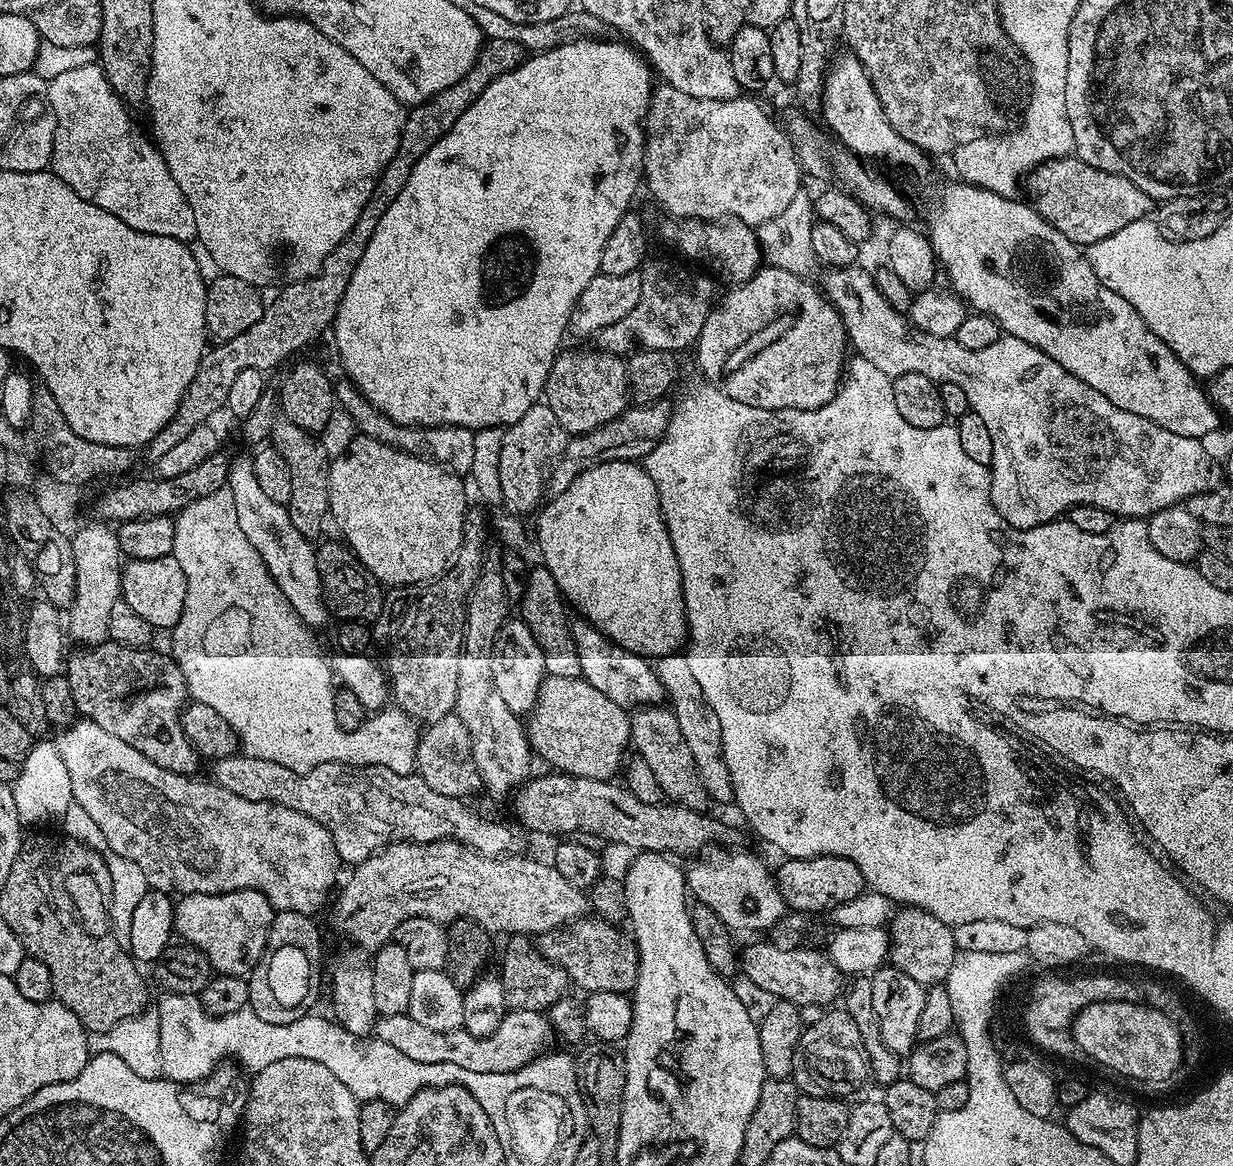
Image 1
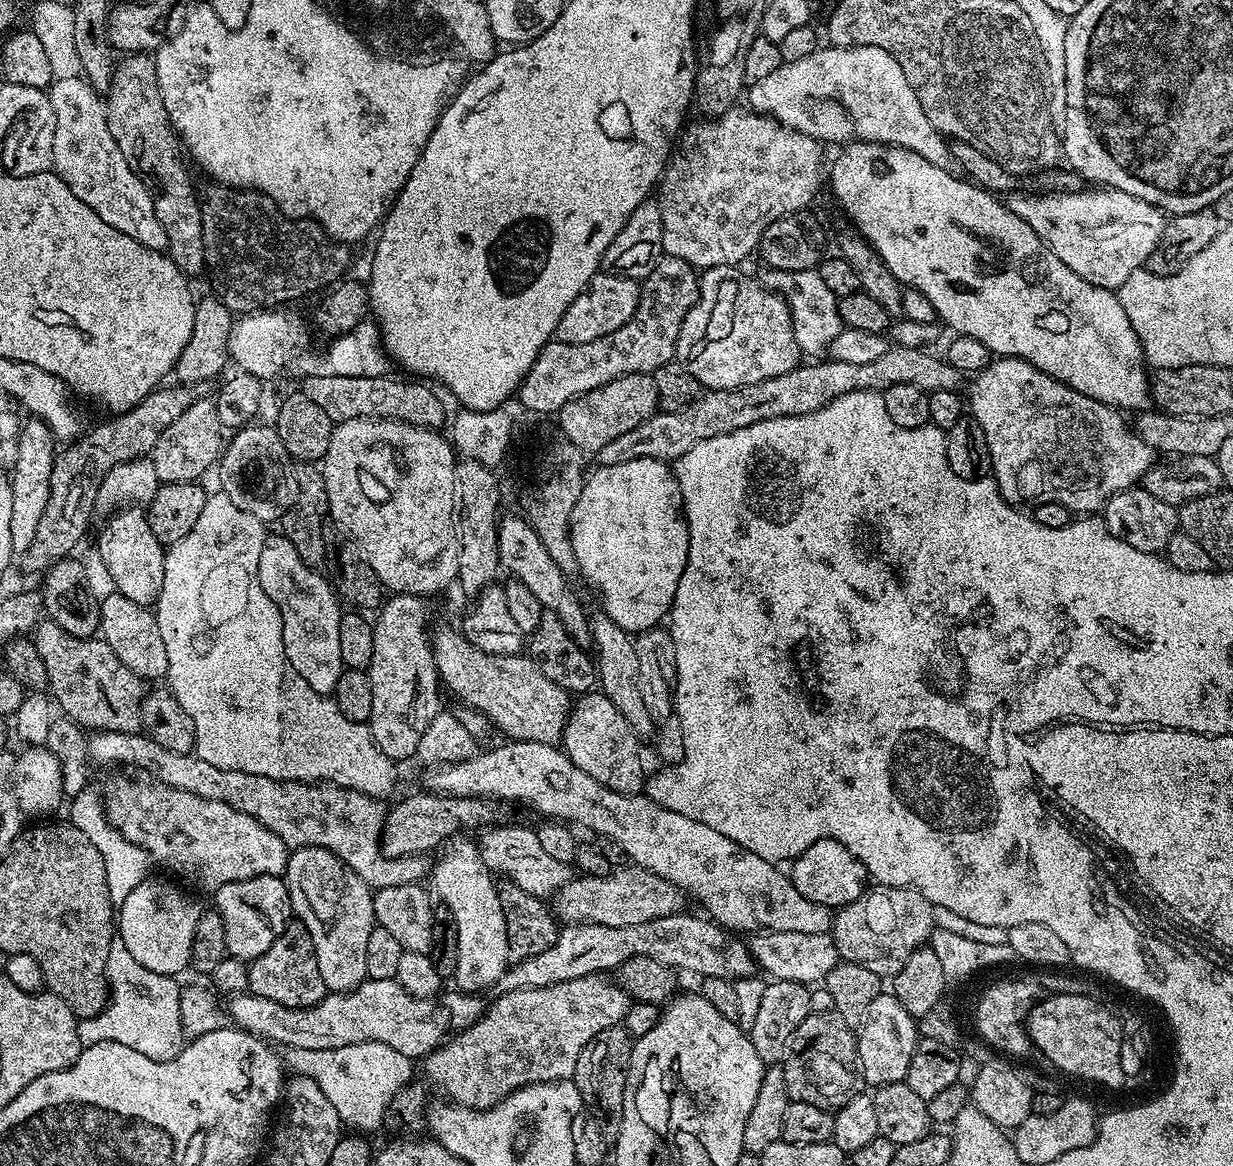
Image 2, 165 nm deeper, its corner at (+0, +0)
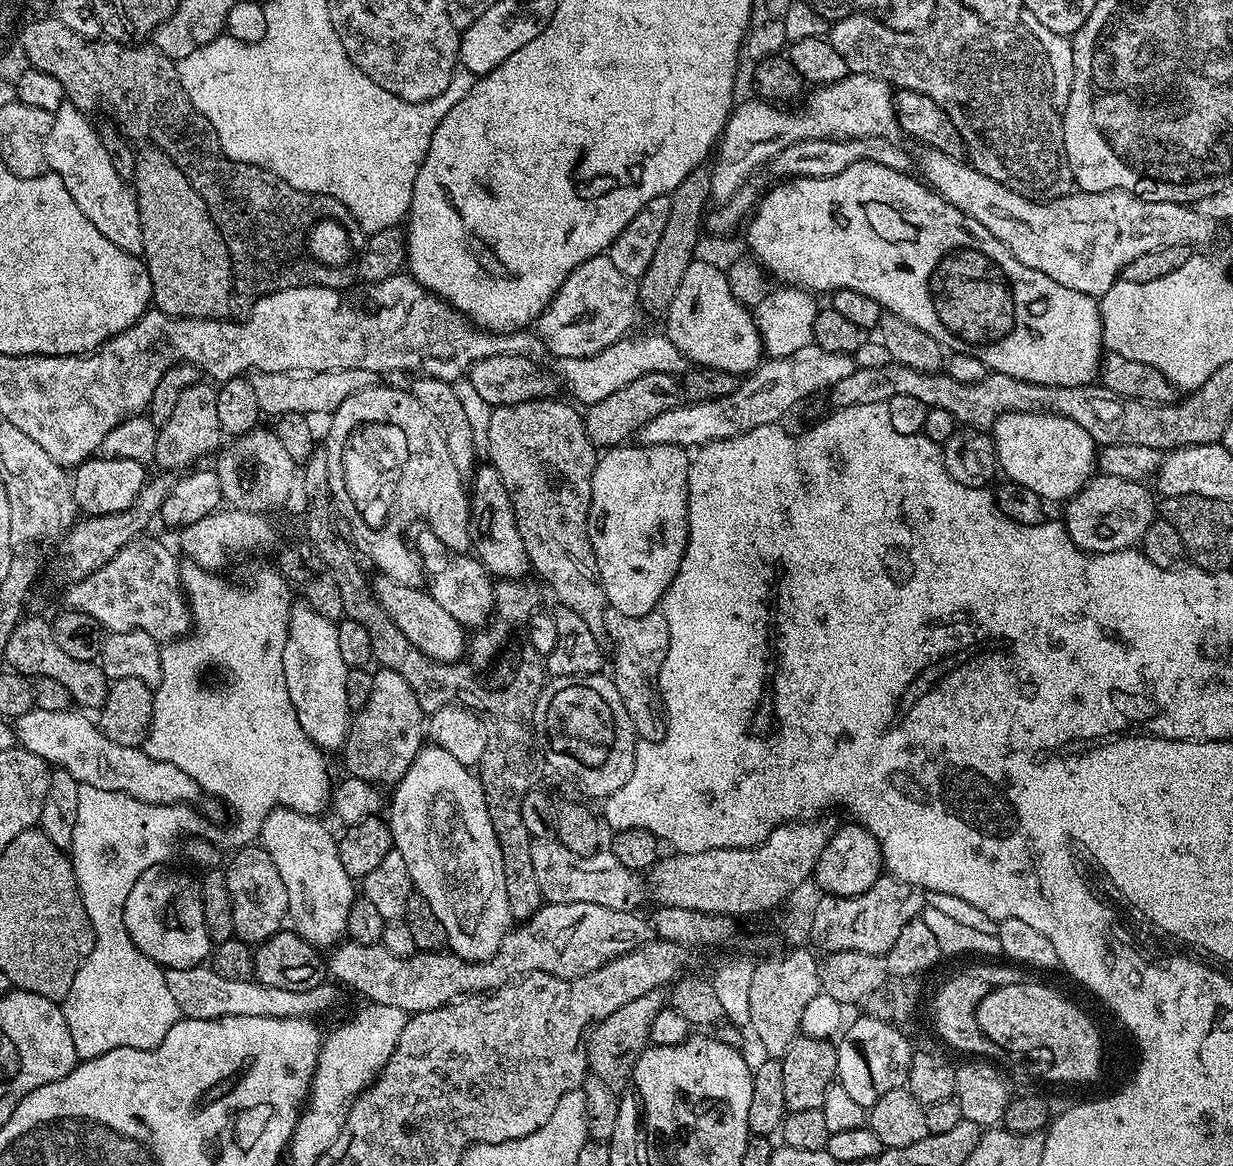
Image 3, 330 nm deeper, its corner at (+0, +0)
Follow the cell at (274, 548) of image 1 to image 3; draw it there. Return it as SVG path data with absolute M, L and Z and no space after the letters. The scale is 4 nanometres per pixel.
M303 602L293 603L288 612L288 637L282 650L282 666L286 674L286 686L290 694L290 702L298 714L302 730L313 740L317 748L329 750L339 749L343 745L350 723L350 709L346 702L346 674L348 667L342 662L342 649L338 647L338 630L331 620L322 618L318 610Z

